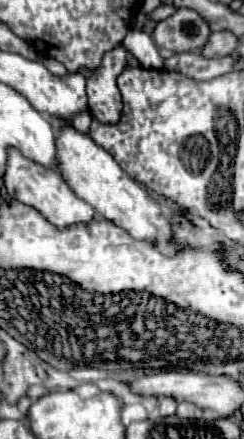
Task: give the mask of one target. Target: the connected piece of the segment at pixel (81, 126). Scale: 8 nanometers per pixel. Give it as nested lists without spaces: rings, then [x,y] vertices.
[[[84,112],[84,114],[78,114],[78,116],[72,120],[72,126],[74,126],[78,132],[88,134],[88,132],[90,132],[90,120],[92,120],[92,116],[90,116],[88,112]]]

